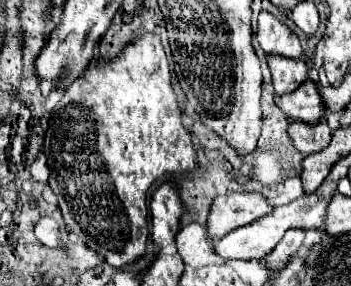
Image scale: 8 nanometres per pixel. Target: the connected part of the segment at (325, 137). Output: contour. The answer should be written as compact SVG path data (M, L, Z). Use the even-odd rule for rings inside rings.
M321 118L315 126L303 126L303 122L295 122L289 126L289 138L301 154L313 154L329 146L331 130L325 118Z

